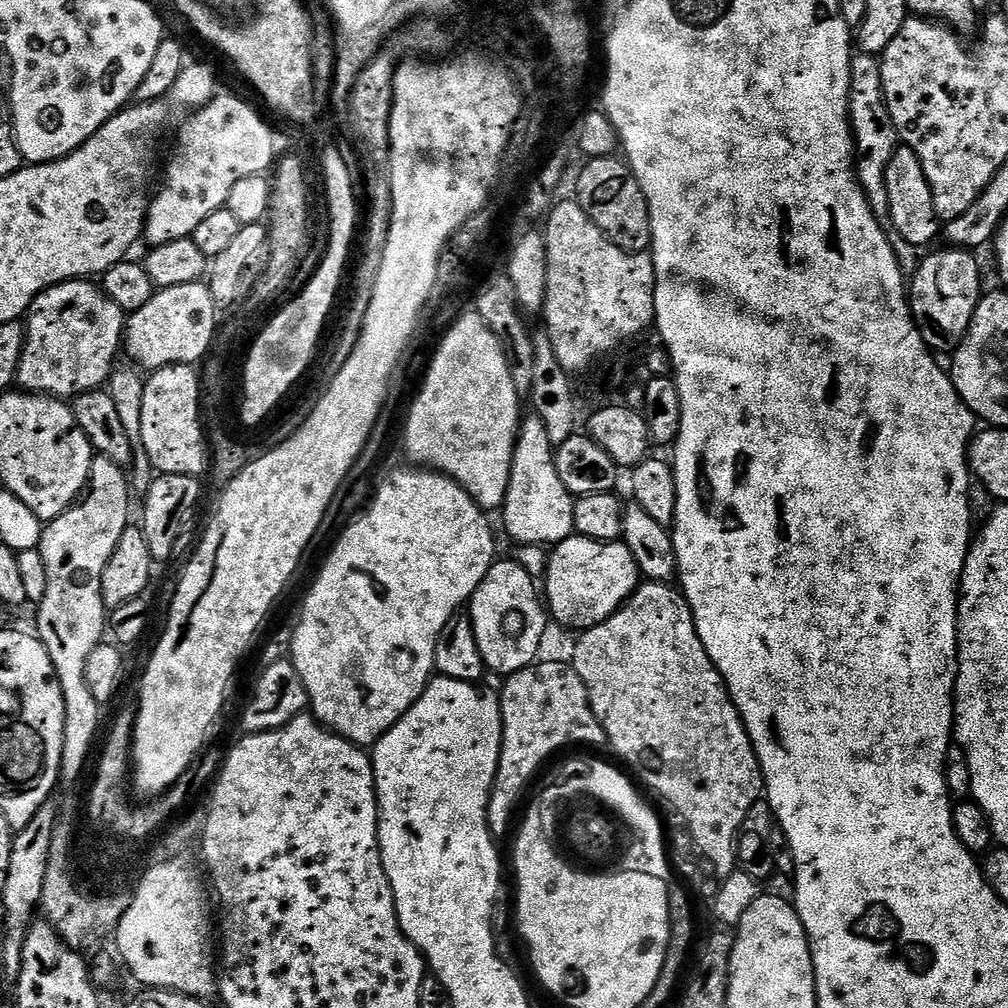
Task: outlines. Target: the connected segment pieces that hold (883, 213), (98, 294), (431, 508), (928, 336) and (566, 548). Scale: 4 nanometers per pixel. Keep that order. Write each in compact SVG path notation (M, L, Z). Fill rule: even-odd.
M863 54L853 55L850 66L850 98L848 99L848 123L852 125L852 141L856 143L856 178L860 181L860 188L868 200L874 218L881 226L888 230L892 228L890 218L890 198L886 194L886 166L890 158L894 158L900 144L900 136L896 133L894 118L890 118L890 110L882 94L882 78L880 77L880 62L875 56Z
M81 278L78 280L63 280L61 284L56 284L52 288L47 288L45 292L39 292L34 298L32 307L26 313L26 327L24 330L24 348L21 350L20 360L17 362L15 383L25 392L39 394L41 396L55 396L57 398L75 398L84 392L94 392L103 389L107 385L109 376L114 371L114 365L117 363L116 355L121 355L122 341L124 339L124 329L126 327L126 314L109 298L103 287L96 288L91 279Z
M420 466L407 467L394 469L377 486L372 505L369 508L367 505L331 545L330 551L319 565L320 573L317 574L316 581L313 582L312 589L309 590L308 597L300 608L300 621L297 622L296 629L291 629L290 632L290 659L308 691L311 715L315 716L324 727L331 728L337 736L344 736L352 744L361 746L372 746L377 740L381 740L412 709L416 699L424 693L424 687L434 676L436 643L442 634L442 626L446 626L448 619L463 609L460 608L463 604L465 607L466 602L471 601L474 590L478 590L482 578L486 578L490 566L498 556L492 528L484 517L487 516L485 509L474 503L470 494L466 494L466 490L458 486L458 482L443 476L440 472L425 470Z
M943 246L937 252L917 263L915 272L910 276L910 303L912 318L916 321L922 338L929 349L955 349L968 332L978 306L982 289L980 289L980 268L971 251L962 247Z
M573 534L551 549L542 576L542 588L546 593L546 608L551 619L555 623L557 620L564 628L583 630L606 622L606 618L623 608L641 580L634 554L630 554L628 547L620 540L591 540Z

